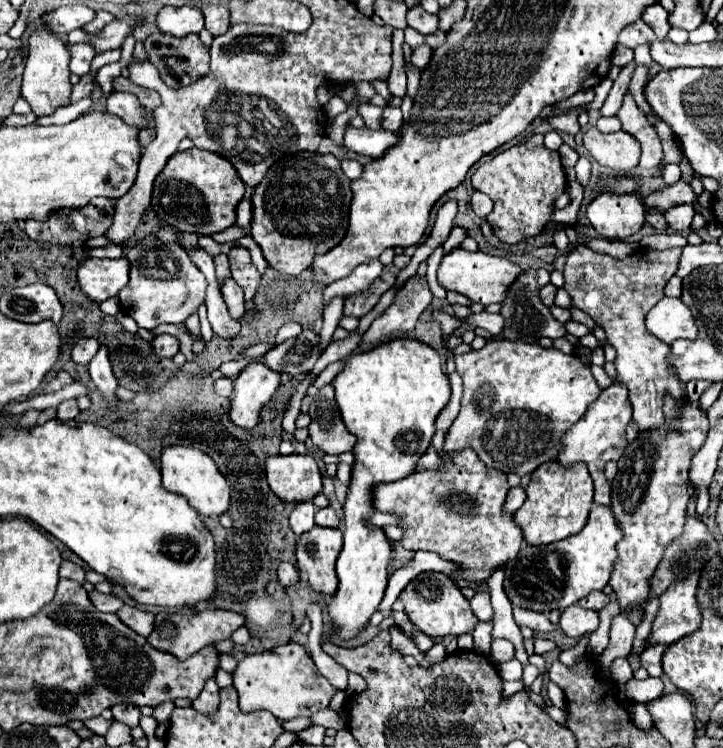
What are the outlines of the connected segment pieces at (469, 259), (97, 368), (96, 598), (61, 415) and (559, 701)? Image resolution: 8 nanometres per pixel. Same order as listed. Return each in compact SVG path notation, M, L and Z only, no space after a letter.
M455 248L453 252L443 256L437 278L439 278L439 284L445 290L455 290L455 292L467 296L471 302L479 302L479 304L487 306L487 304L493 304L493 302L501 304L505 300L507 292L509 292L509 286L519 278L521 272L523 270L507 258L491 256L491 254L483 254L483 252L467 252L463 248Z
M101 344L99 350L97 350L97 354L95 354L95 358L91 358L91 362L89 362L89 374L91 374L91 380L97 386L97 390L113 404L117 400L117 396L115 396L117 380L115 380L113 370L111 370L107 346Z
M97 590L89 592L89 600L93 602L93 606L99 612L117 612L123 606L123 602L117 596L113 596L113 594L101 594Z
M71 398L71 400L65 400L57 406L57 420L61 422L67 422L67 420L73 420L77 414L79 414L79 406L77 406L77 400Z
M549 682L549 684L547 684L547 694L549 694L549 700L551 700L551 704L553 704L553 706L565 706L563 690L559 688L557 684Z

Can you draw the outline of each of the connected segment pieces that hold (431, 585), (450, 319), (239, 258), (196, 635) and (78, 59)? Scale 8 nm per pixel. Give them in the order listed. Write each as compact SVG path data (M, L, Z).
M423 572L415 580L411 580L405 586L405 590L401 592L401 602L403 602L405 612L411 618L411 622L421 632L425 632L427 636L433 636L433 638L469 634L469 632L473 632L473 628L479 622L469 606L469 600L461 594L457 584L449 576L439 574L439 572Z
M435 310L435 312L433 312L433 318L441 324L441 328L443 328L445 334L451 334L455 328L461 326L461 322L459 322L455 316L449 316L449 314L441 312L441 310Z
M233 246L227 256L229 256L233 280L243 288L245 300L253 300L253 296L255 296L255 292L257 292L257 288L259 288L261 274L259 274L257 268L251 264L249 250L243 248L243 246Z
M201 610L201 612L191 614L191 618L189 618L189 614L161 612L155 616L155 630L149 634L147 640L153 648L171 654L177 660L185 660L209 644L231 638L231 634L237 628L241 628L243 624L245 624L245 618L241 614L229 612L229 610Z
M79 42L79 44L69 44L69 52L71 52L71 72L73 74L87 74L91 68L91 60L95 56L95 48L91 48L91 44L87 42Z

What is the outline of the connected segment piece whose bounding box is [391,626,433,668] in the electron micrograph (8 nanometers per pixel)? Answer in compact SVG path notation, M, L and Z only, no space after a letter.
M391 626L391 636L393 636L393 644L395 644L403 654L411 654L411 656L417 660L419 666L423 666L423 668L431 668L431 666L433 666L433 664L427 660L425 652L421 652L397 626Z

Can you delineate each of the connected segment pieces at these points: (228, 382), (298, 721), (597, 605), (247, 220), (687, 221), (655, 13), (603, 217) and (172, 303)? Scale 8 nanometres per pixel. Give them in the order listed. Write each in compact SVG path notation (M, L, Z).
M221 378L221 380L215 380L213 390L215 390L215 394L219 394L219 396L223 396L223 398L229 398L231 392L233 392L233 378Z
M295 718L295 720L291 720L291 722L285 722L283 728L285 728L287 732L301 732L301 730L309 728L311 724L313 724L311 718Z
M593 592L591 596L585 596L583 600L579 600L579 606L589 610L601 610L607 604L609 604L609 596L605 592Z
M245 198L237 206L237 224L241 228L249 228L249 224L251 224L251 202L249 202L249 198Z
M691 204L675 206L675 208L669 208L665 212L665 218L669 222L669 230L679 232L679 234L685 234L689 230L693 216L695 216L695 208Z
M661 4L649 6L645 10L645 14L643 14L643 20L653 28L653 32L657 34L659 40L665 40L667 38L667 32L671 30L671 26L667 24L667 18L669 18L669 12Z
M601 194L587 206L587 218L599 236L623 240L641 230L645 208L637 194Z
M153 236L139 240L125 252L131 264L129 284L119 292L121 310L131 316L139 328L155 328L159 324L181 324L197 312L205 300L205 276L191 264L187 252L179 244L159 244Z

